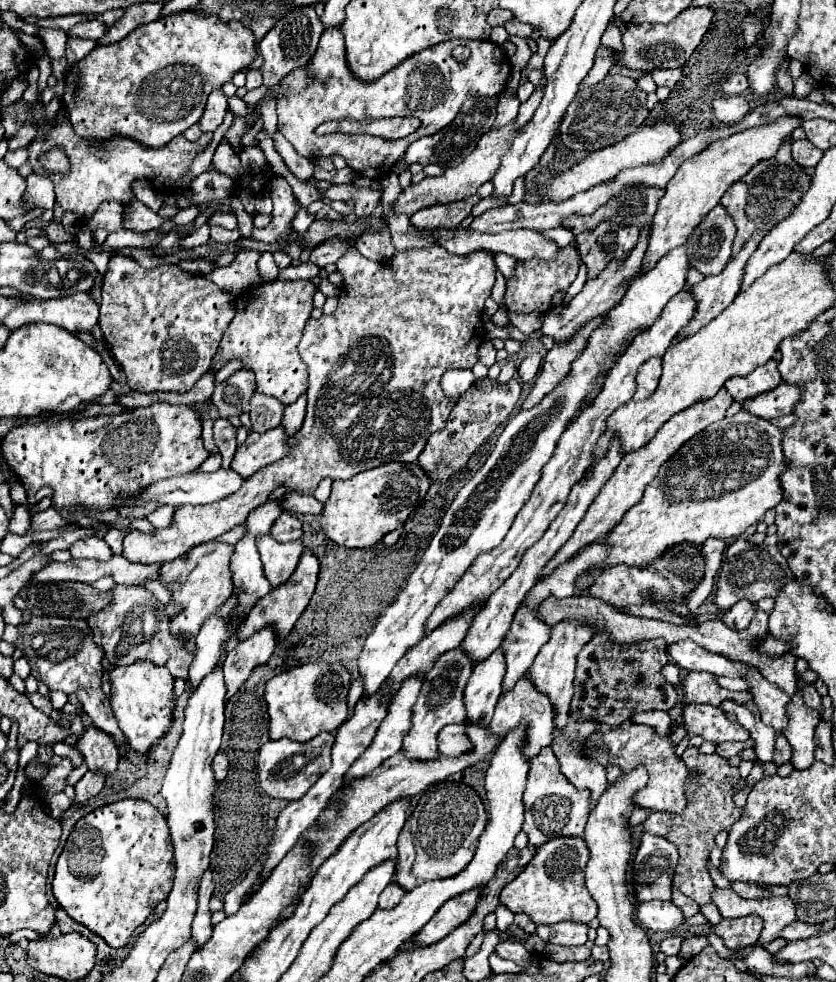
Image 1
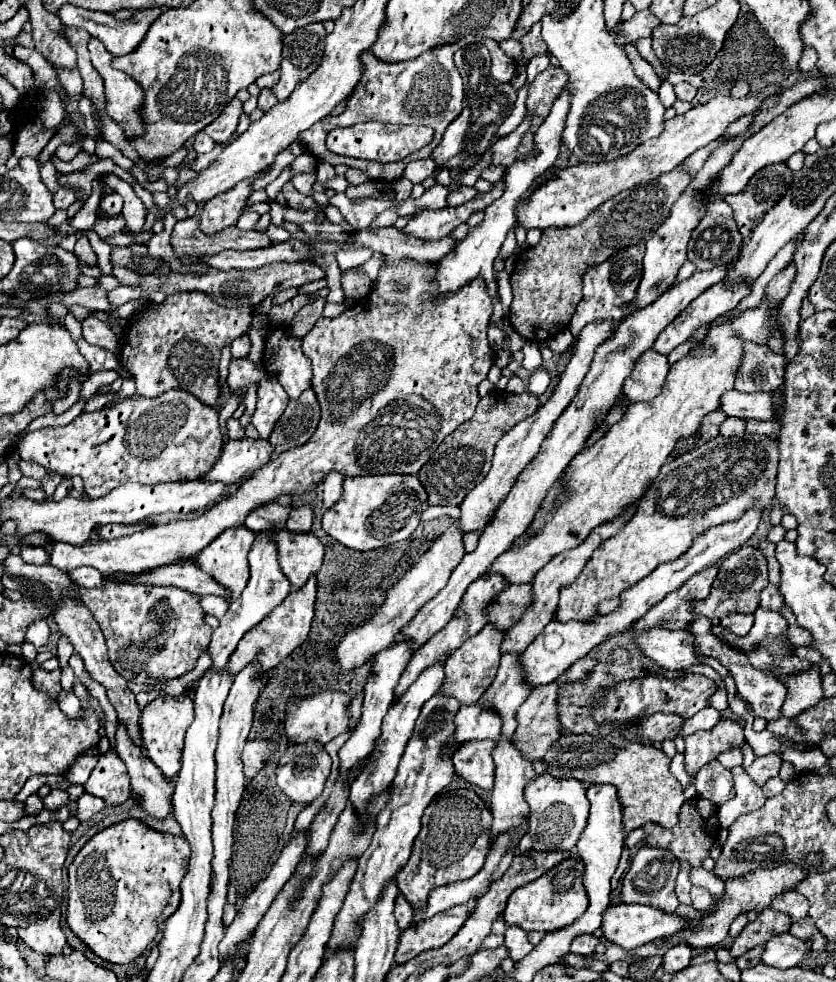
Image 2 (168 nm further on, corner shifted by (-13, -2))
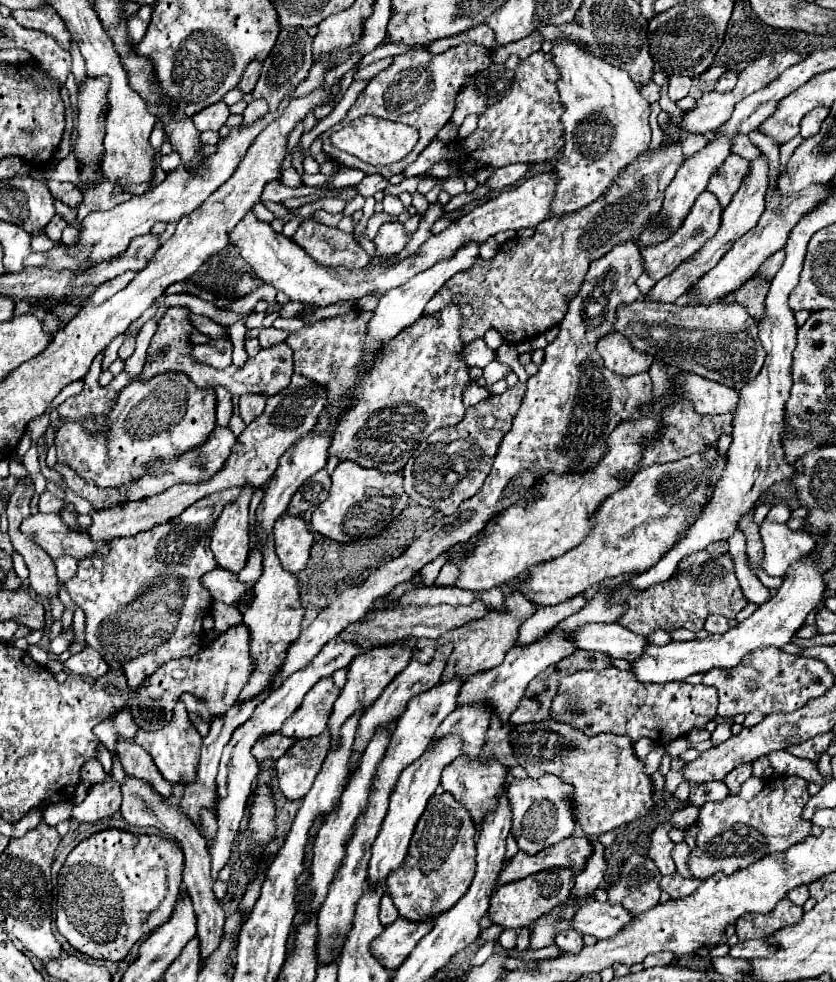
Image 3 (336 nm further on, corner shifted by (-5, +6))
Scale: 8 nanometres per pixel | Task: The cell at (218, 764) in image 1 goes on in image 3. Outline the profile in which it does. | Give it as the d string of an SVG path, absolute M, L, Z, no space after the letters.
M273 733L271 737L263 737L263 741L257 741L255 747L253 747L253 755L255 759L261 763L263 759L273 759L277 761L287 749L291 749L291 745L295 745L295 739L291 737L285 737L281 733Z

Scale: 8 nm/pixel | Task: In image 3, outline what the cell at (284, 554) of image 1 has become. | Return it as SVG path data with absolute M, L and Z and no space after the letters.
M283 513L275 521L275 549L283 563L283 569L299 573L309 561L309 551L313 545L313 535L307 529L307 523L301 517L291 517Z

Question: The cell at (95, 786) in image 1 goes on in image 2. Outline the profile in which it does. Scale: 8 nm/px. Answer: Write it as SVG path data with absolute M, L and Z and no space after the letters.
M83 793L79 799L77 799L77 819L79 821L87 821L91 819L95 813L99 813L103 809L105 801L101 797L95 797L91 793Z

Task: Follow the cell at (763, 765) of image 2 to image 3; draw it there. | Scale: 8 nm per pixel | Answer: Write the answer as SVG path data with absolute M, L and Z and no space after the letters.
M749 763L735 767L735 769L725 777L725 781L723 781L723 783L727 785L727 789L729 789L729 795L737 795L739 789L741 789L741 783L743 783L745 779L749 779L749 777L751 777L751 765L749 765Z

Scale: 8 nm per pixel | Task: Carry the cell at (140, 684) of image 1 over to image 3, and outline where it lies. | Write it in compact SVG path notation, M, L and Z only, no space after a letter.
M181 701L175 705L175 715L173 715L173 719L171 719L169 725L165 725L159 731L137 731L135 743L143 745L143 749L147 749L147 753L151 755L151 759L157 765L159 773L169 783L175 785L175 781L183 781L183 785L189 785L191 781L195 781L195 769L199 765L201 735L193 727L193 723L189 721L185 705Z

